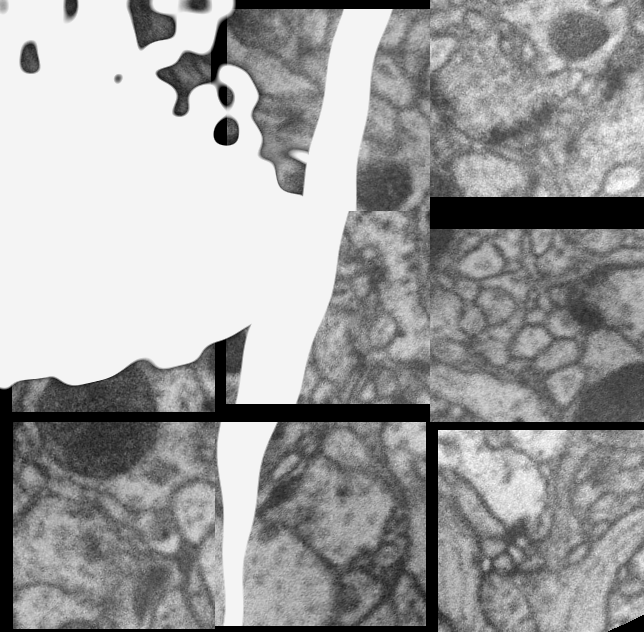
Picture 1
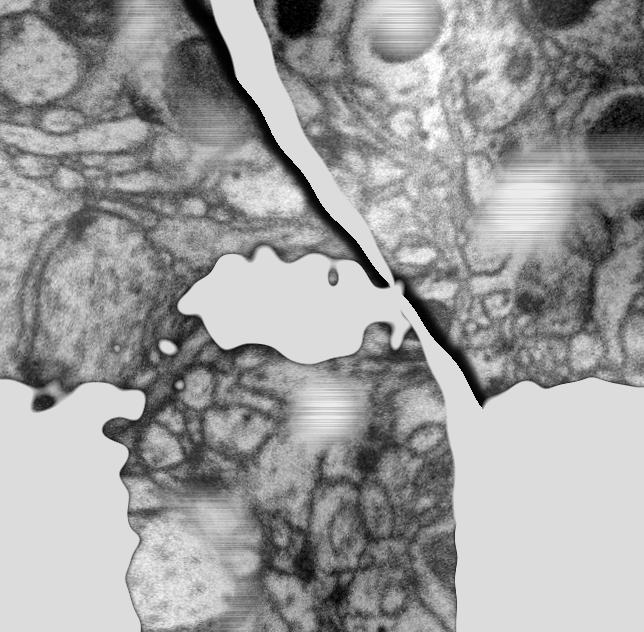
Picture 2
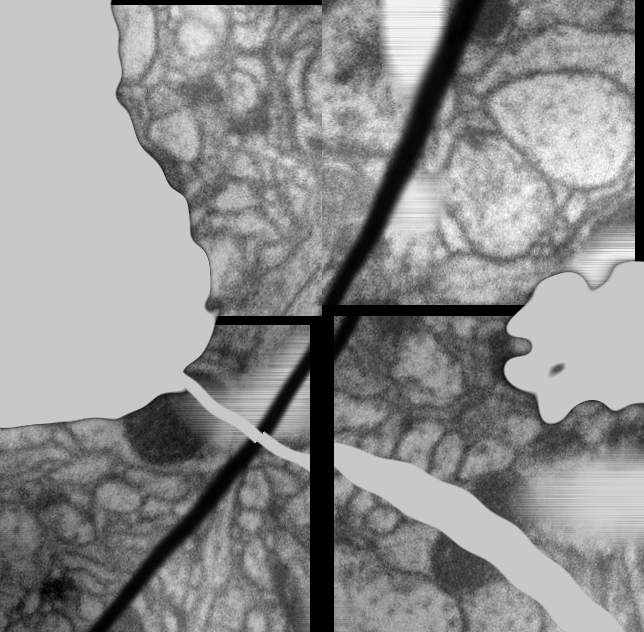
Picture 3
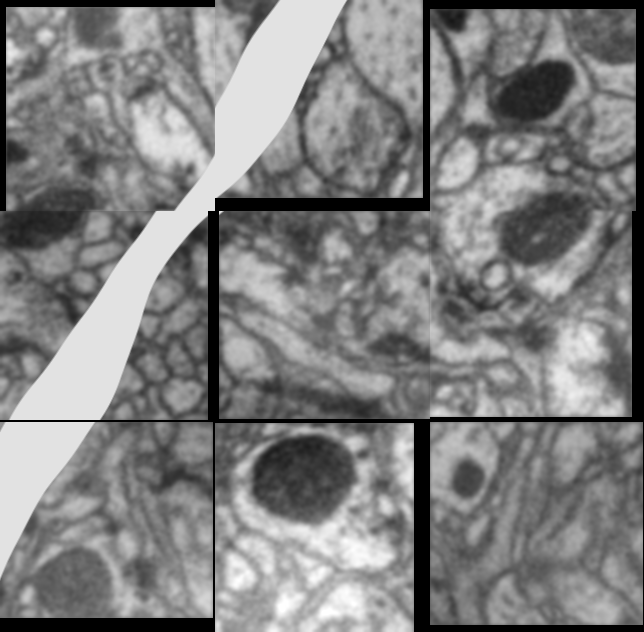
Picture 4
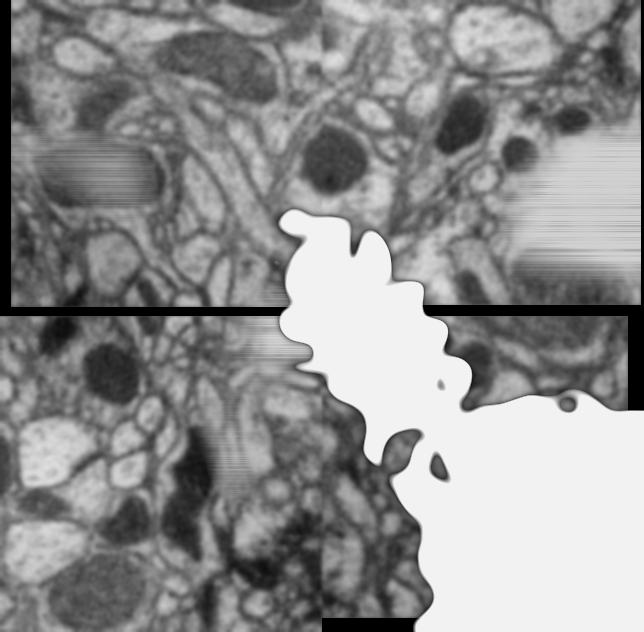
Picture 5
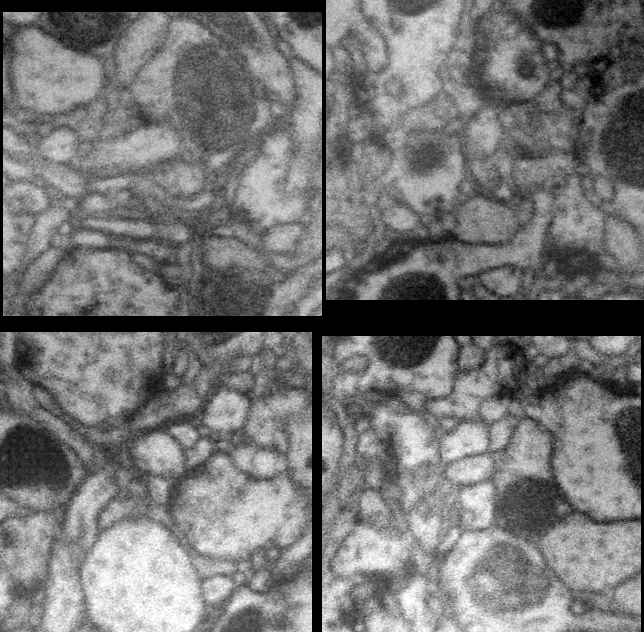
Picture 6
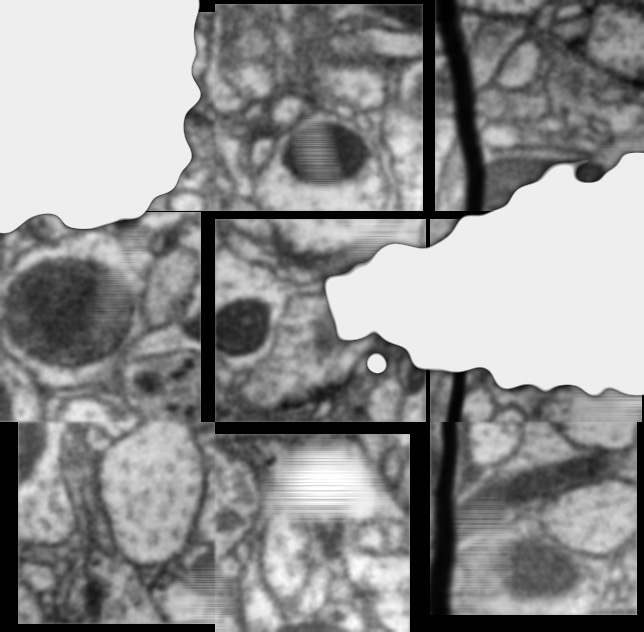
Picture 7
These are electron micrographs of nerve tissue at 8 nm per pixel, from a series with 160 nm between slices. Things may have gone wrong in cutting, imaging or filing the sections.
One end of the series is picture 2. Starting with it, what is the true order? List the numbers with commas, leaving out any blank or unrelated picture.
2, 6, 3, 4, 1, 7, 5

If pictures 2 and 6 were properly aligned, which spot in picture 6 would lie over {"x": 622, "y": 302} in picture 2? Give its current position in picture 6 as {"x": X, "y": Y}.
{"x": 640, "y": 276}

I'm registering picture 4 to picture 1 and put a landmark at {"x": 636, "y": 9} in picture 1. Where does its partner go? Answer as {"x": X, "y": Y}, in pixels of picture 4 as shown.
{"x": 3, "y": 604}

